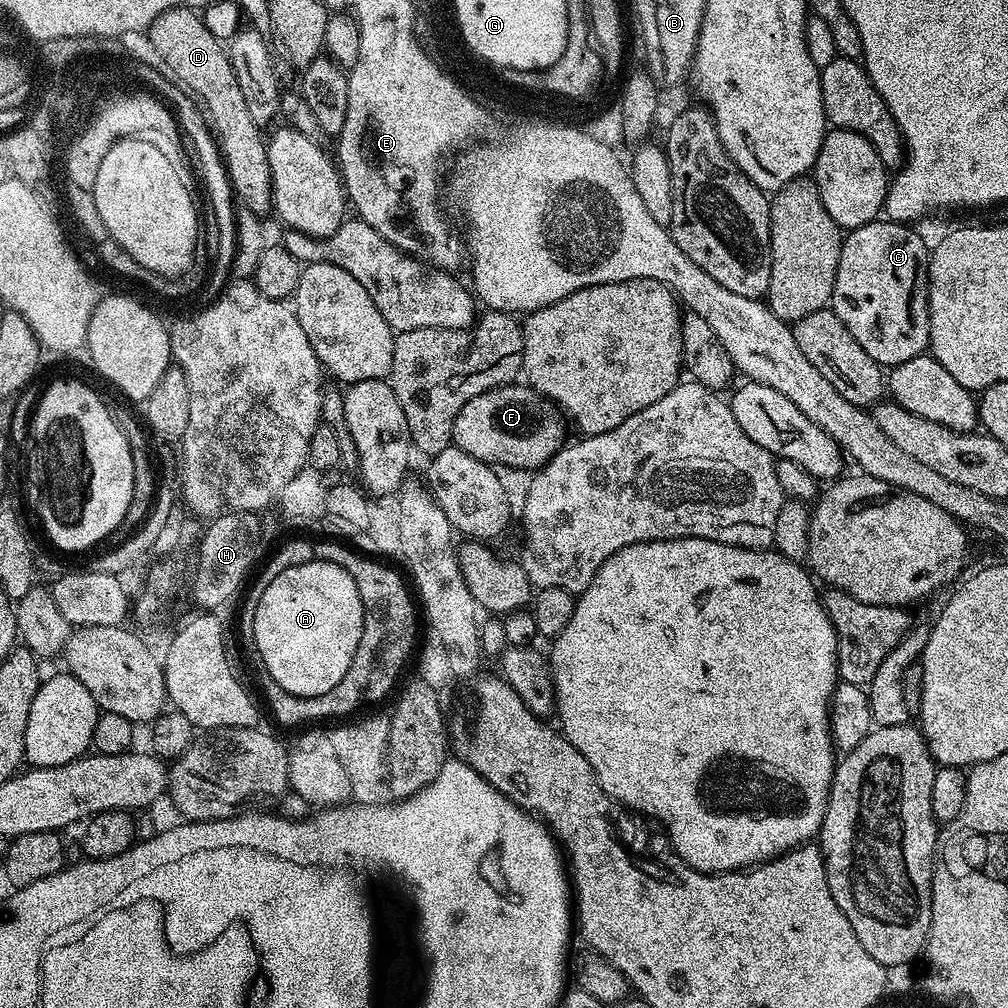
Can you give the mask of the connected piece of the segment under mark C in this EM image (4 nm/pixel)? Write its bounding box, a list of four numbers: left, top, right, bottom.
[830,218,930,366]

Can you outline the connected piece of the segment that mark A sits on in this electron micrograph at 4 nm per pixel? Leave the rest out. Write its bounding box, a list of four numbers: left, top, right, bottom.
[250,558,364,696]

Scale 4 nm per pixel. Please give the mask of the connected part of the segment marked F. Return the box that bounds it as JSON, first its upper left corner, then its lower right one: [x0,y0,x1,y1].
[452,382,566,470]

